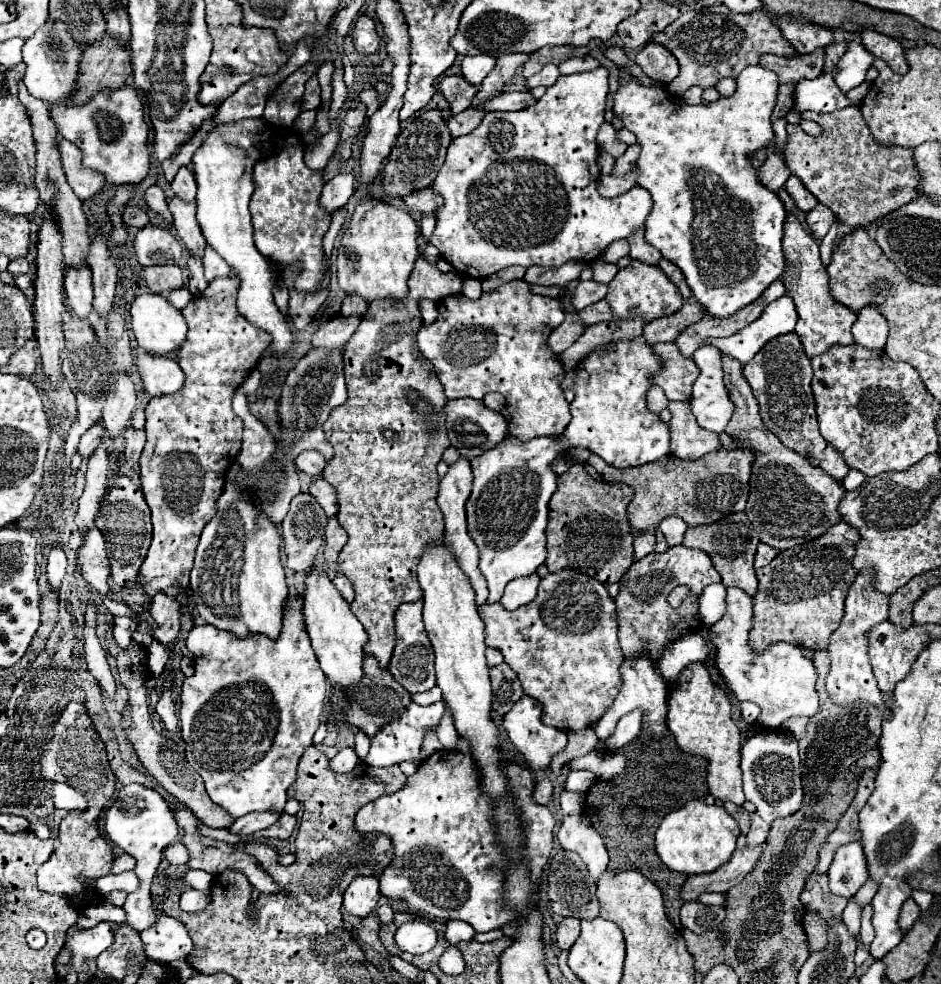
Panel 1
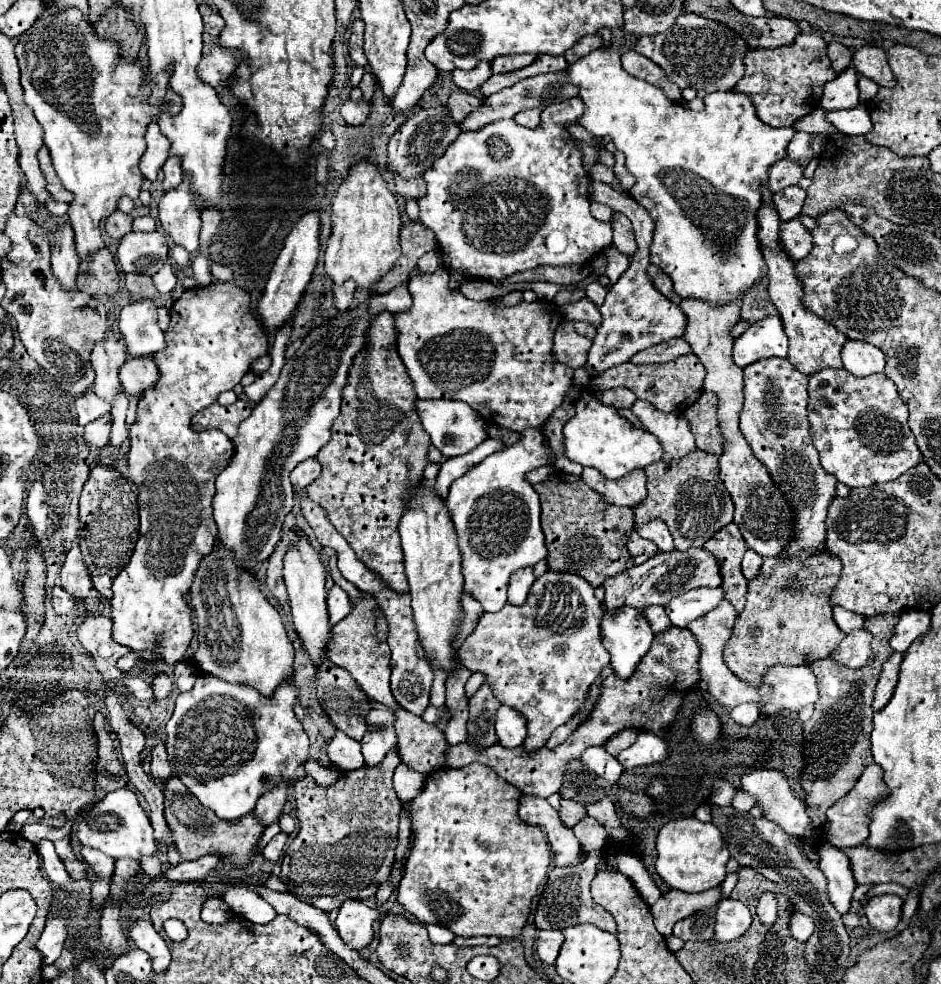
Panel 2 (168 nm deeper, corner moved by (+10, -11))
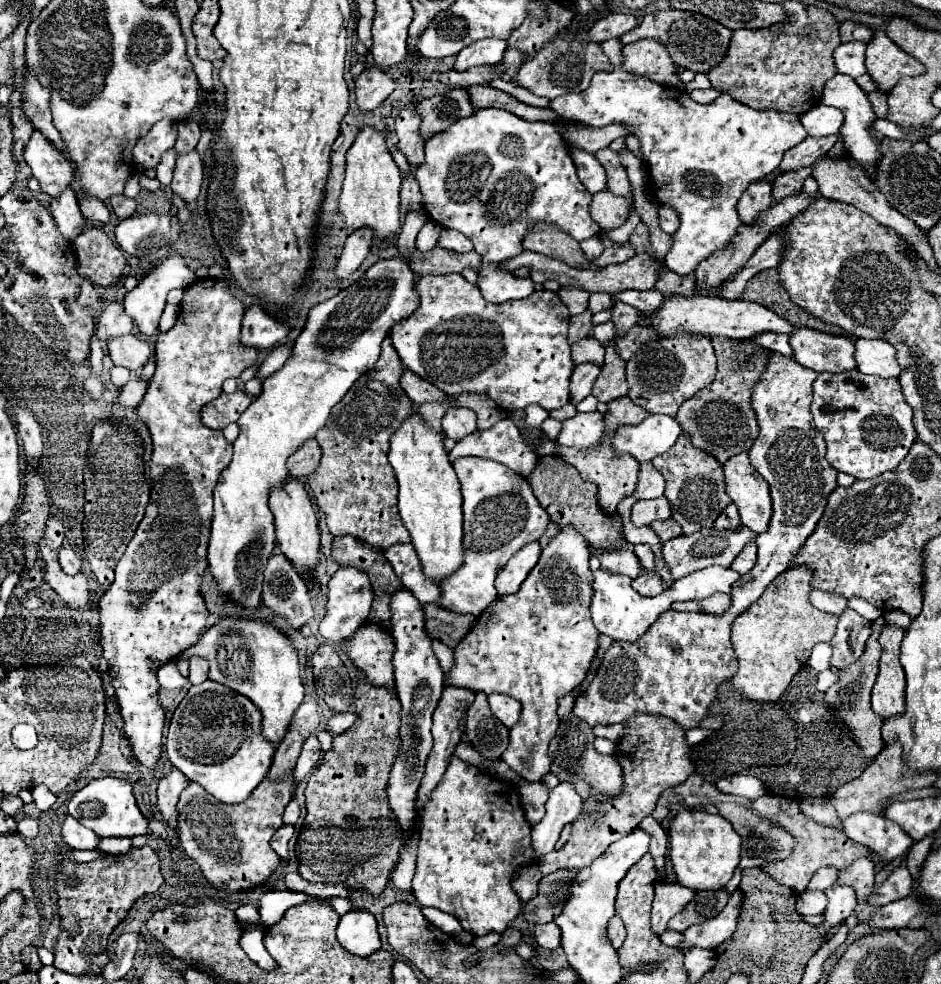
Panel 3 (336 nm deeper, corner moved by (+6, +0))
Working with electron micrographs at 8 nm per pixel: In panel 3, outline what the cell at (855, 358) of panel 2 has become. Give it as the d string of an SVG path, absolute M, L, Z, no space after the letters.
M858 339L856 343L858 371L878 377L898 377L900 365L896 361L896 349L888 341Z

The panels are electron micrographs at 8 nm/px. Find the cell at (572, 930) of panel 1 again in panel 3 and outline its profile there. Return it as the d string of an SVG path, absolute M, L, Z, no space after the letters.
M554 921L544 923L544 925L536 925L534 937L536 937L536 943L544 949L554 951L554 949L560 947L560 927Z

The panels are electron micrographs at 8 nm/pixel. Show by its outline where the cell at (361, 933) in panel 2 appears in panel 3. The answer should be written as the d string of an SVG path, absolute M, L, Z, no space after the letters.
M350 911L338 923L338 943L356 957L370 957L380 951L376 919L368 911Z

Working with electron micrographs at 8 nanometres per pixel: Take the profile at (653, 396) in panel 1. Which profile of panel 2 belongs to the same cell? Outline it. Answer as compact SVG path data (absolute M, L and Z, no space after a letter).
M612 388L612 390L604 390L602 392L602 402L608 406L616 406L616 408L626 408L630 410L636 402L636 396L632 394L632 390L628 388Z

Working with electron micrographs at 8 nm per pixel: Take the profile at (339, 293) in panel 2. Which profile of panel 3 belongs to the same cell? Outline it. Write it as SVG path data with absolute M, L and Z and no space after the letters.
M364 227L360 231L352 231L346 239L344 253L336 265L336 277L346 279L348 275L352 275L360 267L360 263L366 259L370 247L372 247L372 231Z

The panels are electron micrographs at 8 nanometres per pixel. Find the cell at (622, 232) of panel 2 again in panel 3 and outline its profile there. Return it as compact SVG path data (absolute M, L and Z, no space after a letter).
M608 147L600 149L594 153L594 157L600 161L600 165L604 167L606 171L606 183L608 183L608 191L616 193L616 195L622 195L622 197L628 197L632 199L632 191L630 191L630 181L628 181L628 175L626 175L626 169L622 167L620 159L618 159L618 153L616 151L610 151Z

